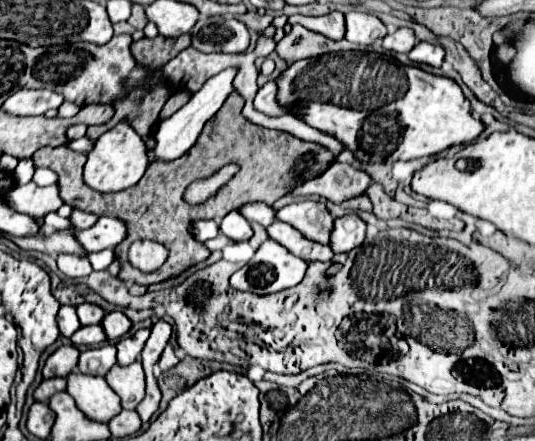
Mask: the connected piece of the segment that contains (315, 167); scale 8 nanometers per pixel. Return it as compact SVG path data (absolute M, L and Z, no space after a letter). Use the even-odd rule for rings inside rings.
M233 93L225 101L221 111L211 121L205 123L203 133L197 139L197 145L193 145L193 149L185 157L169 163L149 165L141 181L125 191L99 193L89 189L83 181L85 157L67 147L43 147L33 155L33 161L37 167L49 167L59 175L59 195L73 209L77 207L93 215L111 215L127 221L129 237L115 249L115 257L121 265L121 271L119 271L121 281L139 283L139 285L159 283L163 279L179 275L183 269L199 261L205 261L209 257L209 251L203 247L203 243L195 241L193 235L189 233L189 221L221 219L225 217L225 213L235 211L243 203L251 203L251 201L263 201L267 205L273 205L279 197L287 195L295 185L321 175L327 169L327 163L333 159L329 149L325 149L319 143L301 141L285 131L253 125L241 113L243 103L245 103L243 97L239 93ZM213 123L219 123L219 129ZM225 163L237 163L241 165L241 171L225 187L221 187L219 193L213 195L207 203L199 207L187 205L183 201L185 187L199 177L207 177L215 173ZM139 239L157 241L169 251L167 261L155 273L149 273L149 275L139 273L135 267L127 263L127 249L133 241L139 241Z

